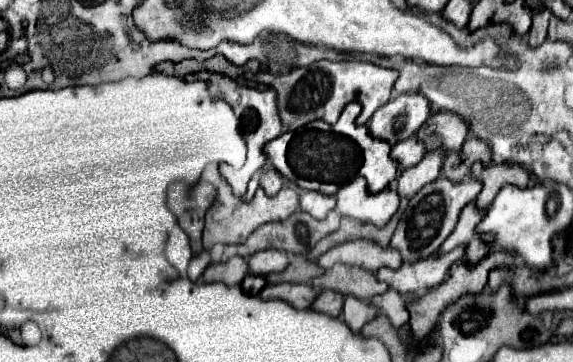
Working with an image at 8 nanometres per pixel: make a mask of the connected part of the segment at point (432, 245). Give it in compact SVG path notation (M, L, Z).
M440 175L434 183L422 187L410 199L388 247L396 249L404 263L414 263L414 261L420 261L420 259L434 255L438 251L438 247L442 245L442 241L452 233L452 227L456 227L456 221L458 221L462 207L466 207L470 201L474 201L478 197L480 189L482 189L482 183L472 177L466 177L464 181L454 185L444 175Z

